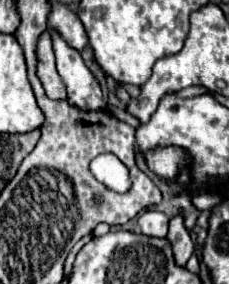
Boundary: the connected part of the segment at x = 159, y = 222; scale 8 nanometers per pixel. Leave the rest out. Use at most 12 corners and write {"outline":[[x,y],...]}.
{"outline":[[146,210],[138,226],[146,236],[164,238],[168,216],[158,210]]}

